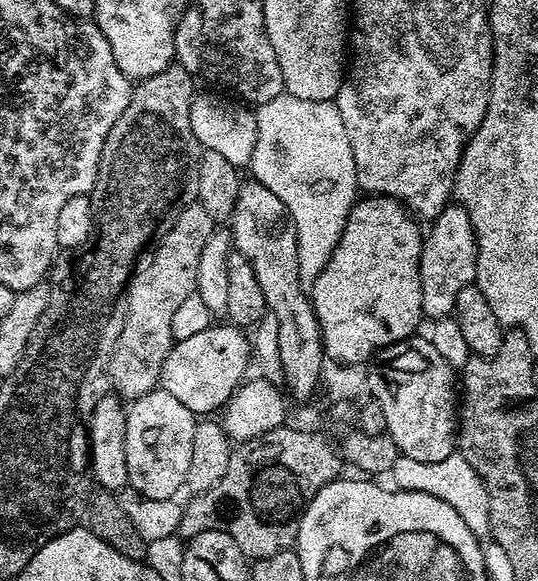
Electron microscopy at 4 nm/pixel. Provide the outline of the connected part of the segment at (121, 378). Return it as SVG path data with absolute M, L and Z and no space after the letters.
M197 201L189 203L183 211L177 212L173 219L174 224L167 229L166 236L162 240L160 240L161 238L157 240L159 243L158 248L154 251L154 256L135 270L124 292L126 300L124 329L120 329L120 337L116 337L116 349L112 349L112 357L108 361L106 373L110 377L111 388L126 401L144 397L159 386L162 366L168 357L170 348L176 342L172 337L172 317L176 313L176 308L189 295L197 292L196 269L200 269L200 253L204 250L208 237L216 229L214 219L208 217L208 209L204 209Z

